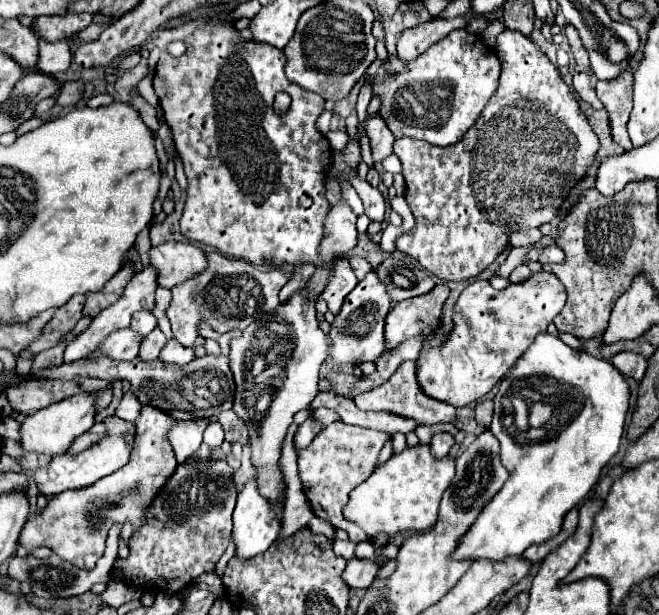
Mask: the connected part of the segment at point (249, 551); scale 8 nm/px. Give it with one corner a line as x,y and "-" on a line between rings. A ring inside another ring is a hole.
249,479
245,483
245,489
237,495
237,505
233,511
231,539
235,545
235,557
239,561
247,561
259,553
265,553
271,547
271,543
277,539
279,529
281,529
281,507
277,507
273,511
269,507
269,503
255,491
255,483
251,483
251,479

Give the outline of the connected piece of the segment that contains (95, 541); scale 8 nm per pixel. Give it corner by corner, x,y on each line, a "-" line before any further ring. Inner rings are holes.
143,407
141,417
135,421
137,437
129,463
87,489
63,491
51,497
41,515
29,519
21,531
19,543
27,549
27,553
33,553
37,547
49,547
75,567
93,569
105,551
105,537
115,521
131,521
135,529
139,529
145,519
147,503
151,503
151,495
163,487
177,467
175,453
167,441
167,431
173,423
175,421
169,415
163,415
163,411
-
115,507
121,507
121,513
113,513

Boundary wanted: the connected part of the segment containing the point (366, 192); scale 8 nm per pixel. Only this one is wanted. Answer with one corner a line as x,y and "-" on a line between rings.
353,177
351,185
355,187
355,191
359,193
359,197
363,201
365,215
371,221
383,221
383,217
385,217
385,199
383,199
381,191
377,187
371,187
367,181
361,181
359,177

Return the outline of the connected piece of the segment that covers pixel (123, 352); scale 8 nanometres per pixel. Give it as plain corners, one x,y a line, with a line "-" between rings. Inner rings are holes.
131,327
119,329
119,331
115,331
111,337
107,337
105,343
103,343
99,349
95,349
95,353
91,353
89,357
91,357
91,359
93,359
93,357
97,359
97,357
101,357
101,355
111,355
113,359
129,361
129,359
137,357
139,347
141,347
141,341
143,341
143,339
141,339

